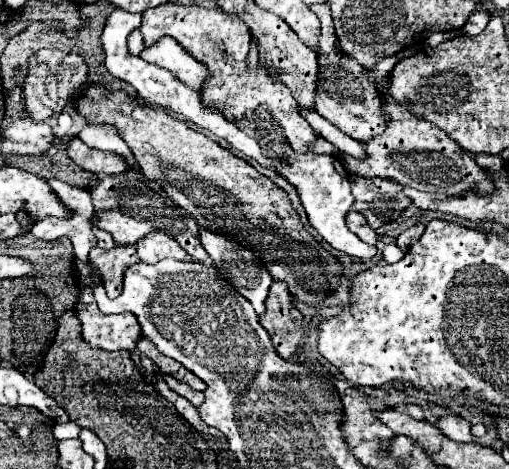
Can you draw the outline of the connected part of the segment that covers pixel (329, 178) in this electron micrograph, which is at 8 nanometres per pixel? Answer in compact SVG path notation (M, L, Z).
M269 140L265 144L265 150L267 150L267 156L275 156L275 158L287 162L287 166L279 168L277 174L283 176L291 186L297 188L297 194L307 212L309 224L321 234L321 238L327 244L331 244L335 250L355 256L359 260L369 260L377 254L375 246L369 246L369 244L361 242L359 238L355 238L355 234L351 234L345 224L345 216L353 204L353 194L351 194L349 174L343 168L339 158L329 156L329 154L317 154L313 150L293 152L291 146L287 144L287 140Z

